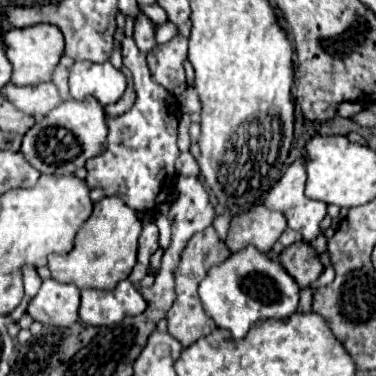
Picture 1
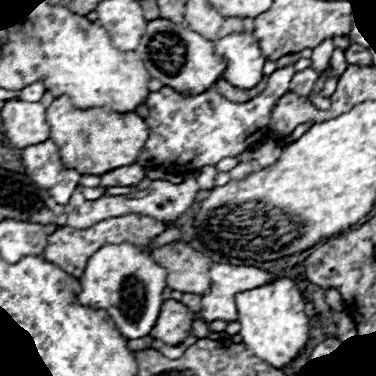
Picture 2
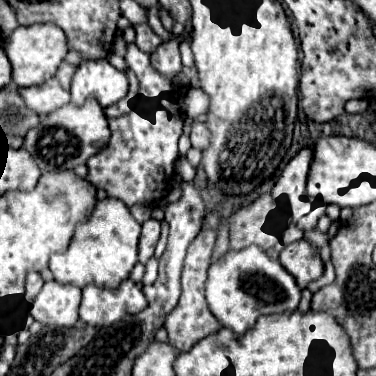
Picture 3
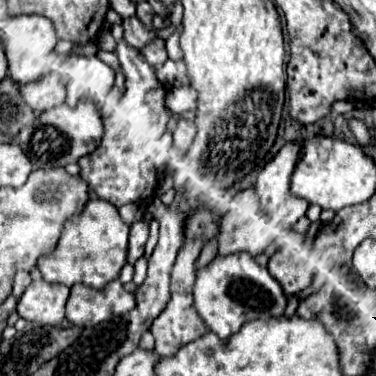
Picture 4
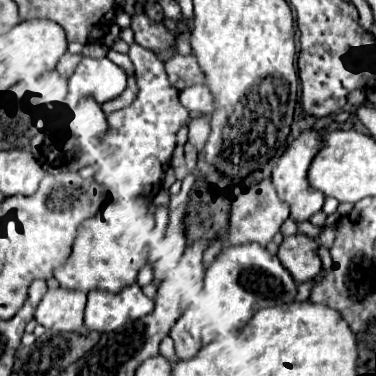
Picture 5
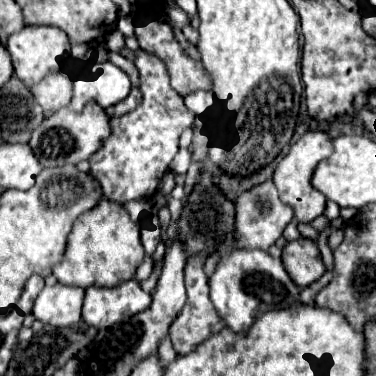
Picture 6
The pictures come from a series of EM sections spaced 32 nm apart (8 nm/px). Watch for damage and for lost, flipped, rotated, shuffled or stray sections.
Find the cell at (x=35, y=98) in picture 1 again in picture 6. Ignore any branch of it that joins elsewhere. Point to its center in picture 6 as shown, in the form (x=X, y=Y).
(x=55, y=92)

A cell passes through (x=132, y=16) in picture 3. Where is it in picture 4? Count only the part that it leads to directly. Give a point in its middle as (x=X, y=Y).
(x=126, y=9)

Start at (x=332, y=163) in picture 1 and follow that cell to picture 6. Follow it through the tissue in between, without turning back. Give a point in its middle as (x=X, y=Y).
(x=360, y=172)

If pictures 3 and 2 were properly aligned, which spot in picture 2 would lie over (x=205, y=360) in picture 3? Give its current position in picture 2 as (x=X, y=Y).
(x=42, y=281)

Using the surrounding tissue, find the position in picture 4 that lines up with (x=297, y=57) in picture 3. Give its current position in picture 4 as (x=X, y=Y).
(x=283, y=57)

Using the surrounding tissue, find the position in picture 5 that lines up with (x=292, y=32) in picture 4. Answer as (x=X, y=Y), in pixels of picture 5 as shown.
(x=302, y=26)

